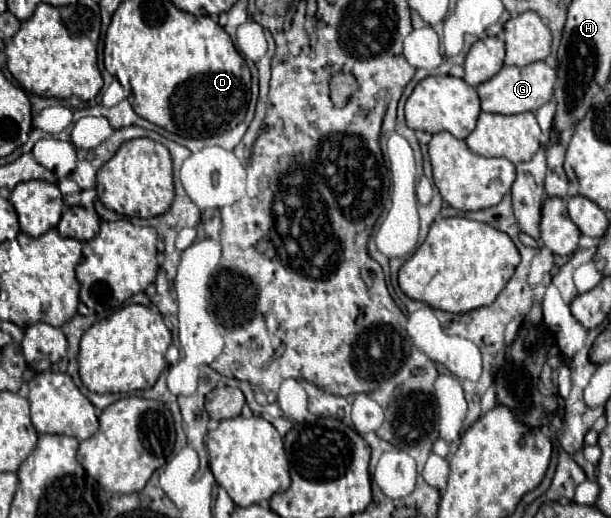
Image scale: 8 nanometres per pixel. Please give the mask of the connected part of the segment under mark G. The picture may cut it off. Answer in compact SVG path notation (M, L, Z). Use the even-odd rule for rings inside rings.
M537 61L525 67L509 67L505 65L495 77L487 79L477 87L481 109L489 113L503 113L503 115L515 115L525 111L537 111L541 105L545 105L553 95L557 73L553 67L549 67L545 61Z

